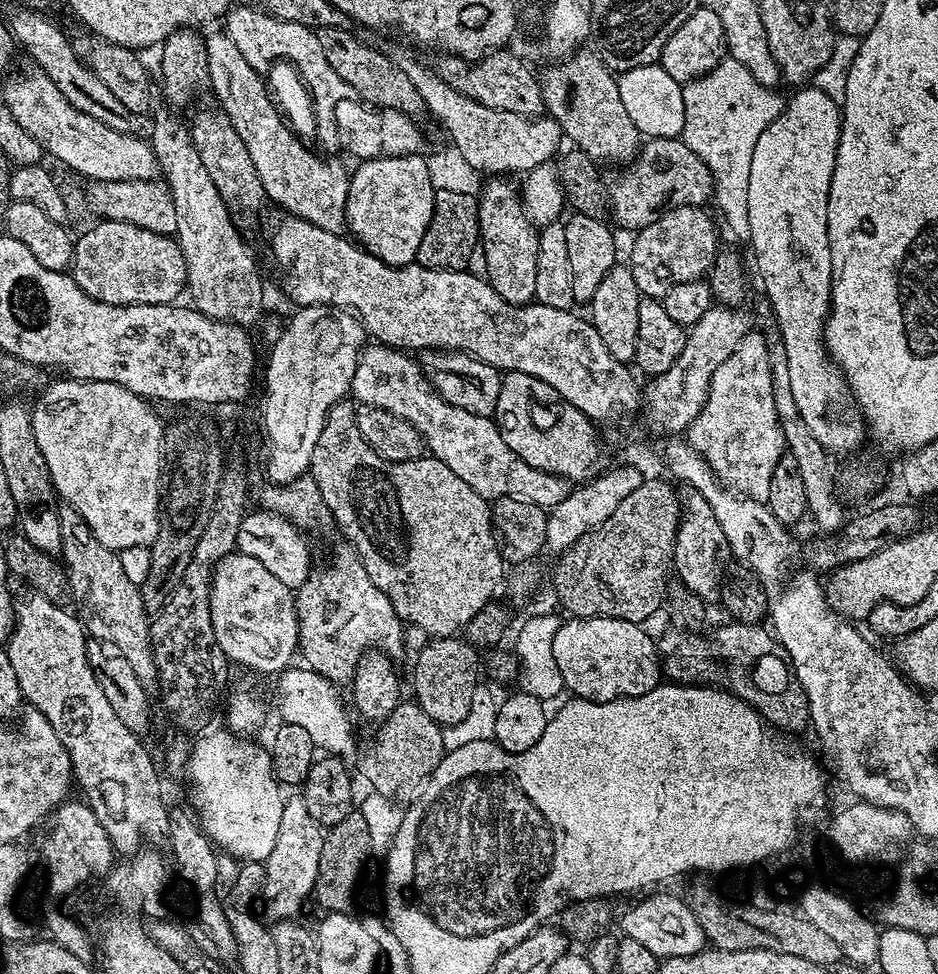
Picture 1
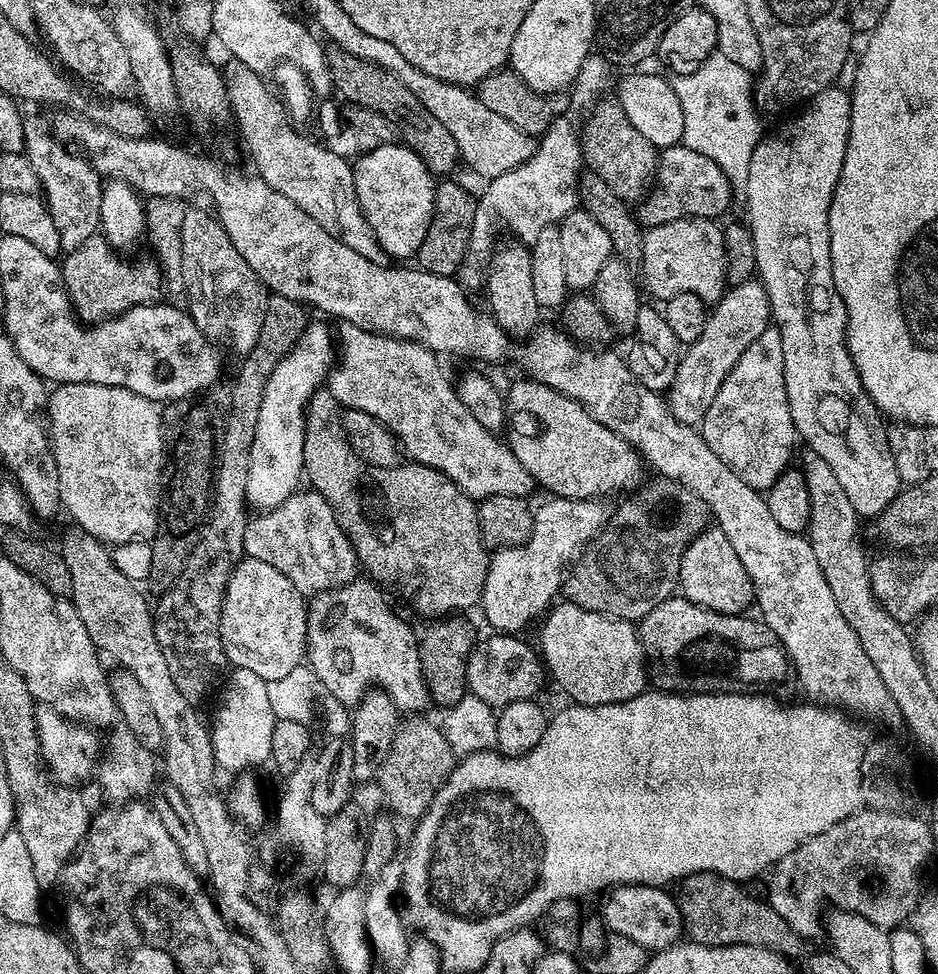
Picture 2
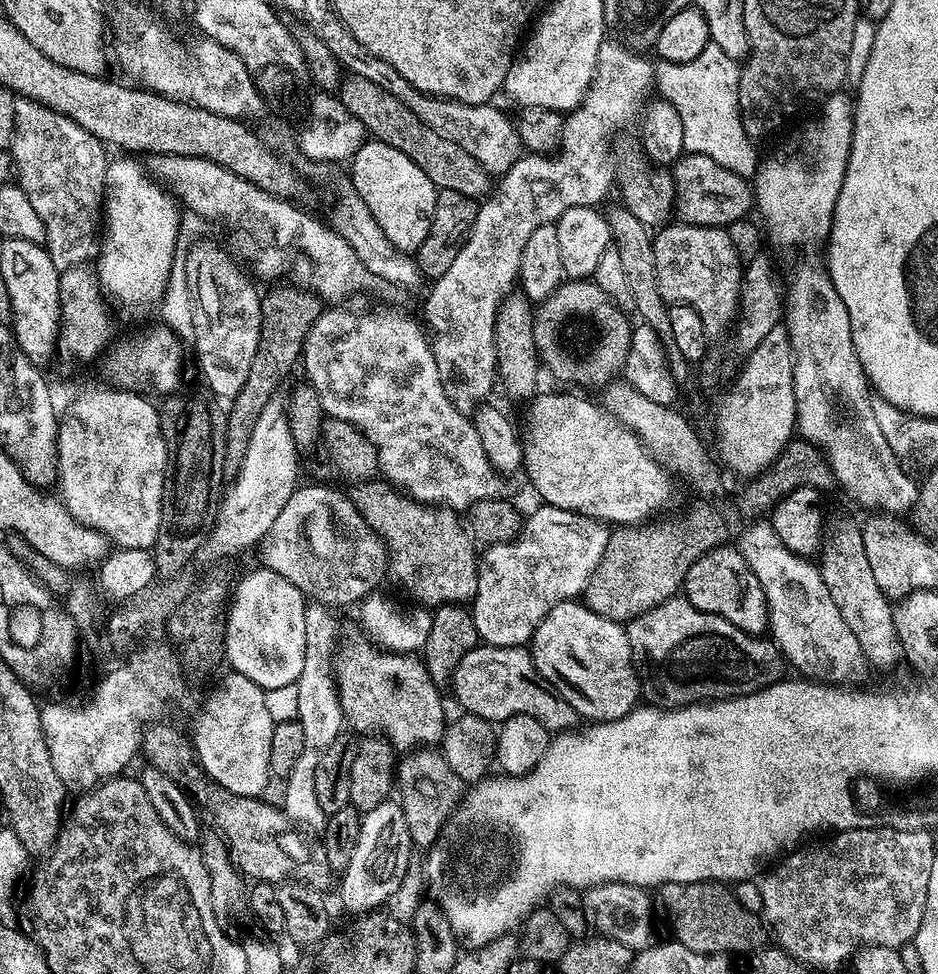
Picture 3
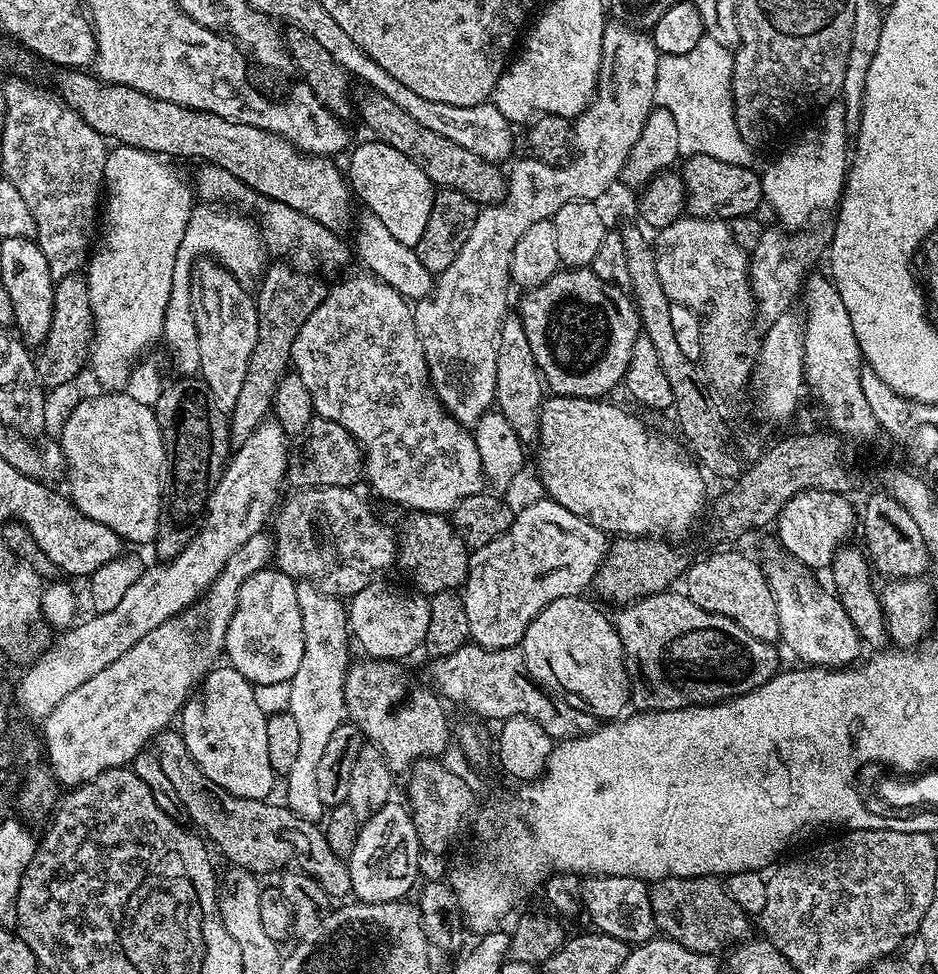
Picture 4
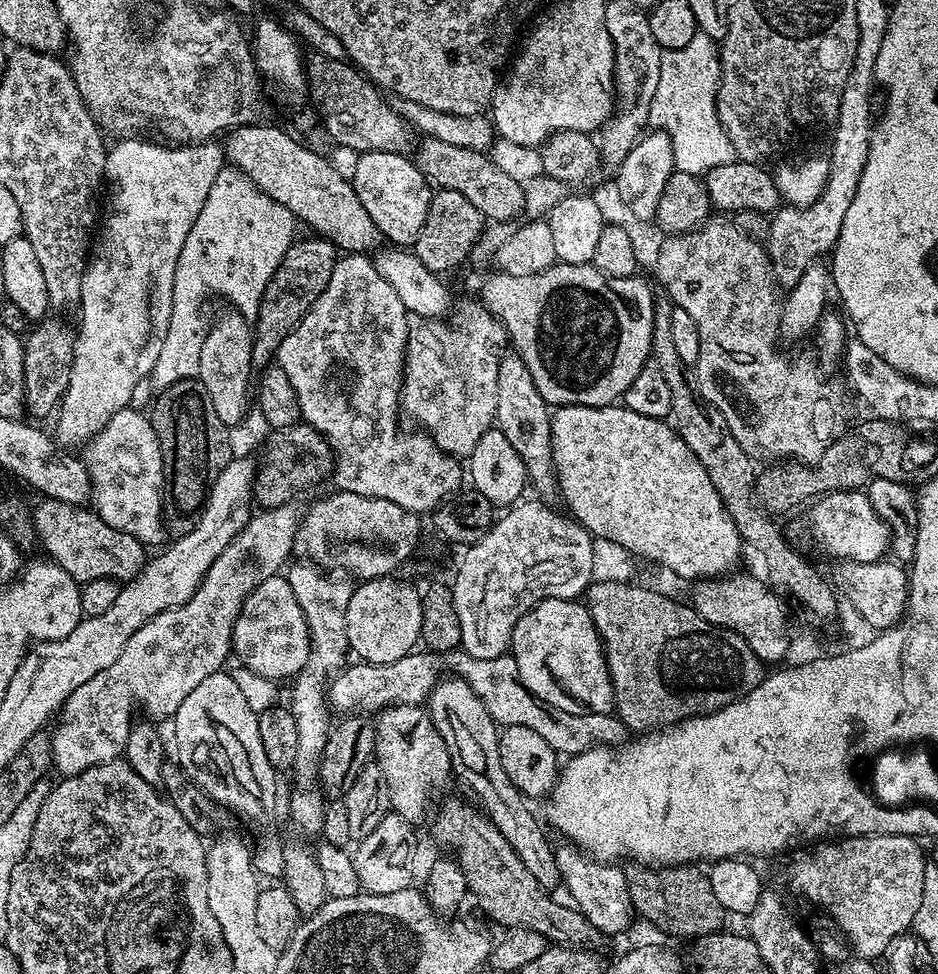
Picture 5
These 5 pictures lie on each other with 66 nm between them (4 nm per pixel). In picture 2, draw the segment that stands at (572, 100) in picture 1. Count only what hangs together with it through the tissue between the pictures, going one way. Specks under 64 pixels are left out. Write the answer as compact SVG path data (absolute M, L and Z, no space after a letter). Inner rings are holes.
M618 102L604 103L597 103L591 109L592 117L580 132L583 163L587 171L602 178L618 198L625 202L639 202L644 199L656 175L658 149L634 128Z

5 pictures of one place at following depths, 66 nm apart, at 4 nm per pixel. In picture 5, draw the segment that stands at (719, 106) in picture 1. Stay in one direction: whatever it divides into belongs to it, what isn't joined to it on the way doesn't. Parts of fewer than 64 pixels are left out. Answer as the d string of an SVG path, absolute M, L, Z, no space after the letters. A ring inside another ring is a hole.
M697 31L686 46L667 50L660 57L658 90L648 107L648 124L664 132L673 147L675 171L703 177L714 166L737 163L736 151L718 122L716 91L720 88L720 53L717 41Z

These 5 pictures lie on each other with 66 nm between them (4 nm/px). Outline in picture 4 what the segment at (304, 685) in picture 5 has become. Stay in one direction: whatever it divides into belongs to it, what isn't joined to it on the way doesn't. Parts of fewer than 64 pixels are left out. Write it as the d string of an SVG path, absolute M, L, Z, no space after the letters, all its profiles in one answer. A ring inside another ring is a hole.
M299 581L296 586L298 598L299 616L302 618L303 654L302 662L298 670L292 675L288 685L290 688L290 702L287 711L291 712L294 722L298 722L298 758L294 766L290 766L286 783L288 783L288 800L286 806L295 816L302 820L320 822L325 819L326 809L322 798L318 798L318 761L321 760L326 746L330 743L330 737L334 730L338 730L340 724L345 723L346 709L344 706L344 680L350 667L350 643L349 615L345 603L339 597L326 595L313 584Z

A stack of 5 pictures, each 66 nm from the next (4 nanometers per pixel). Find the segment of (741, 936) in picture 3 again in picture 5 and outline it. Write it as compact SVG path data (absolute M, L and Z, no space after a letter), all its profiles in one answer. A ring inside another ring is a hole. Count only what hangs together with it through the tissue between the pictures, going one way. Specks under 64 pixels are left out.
M678 864L675 866L656 866L653 868L656 868L651 872L651 867L648 866L628 866L623 869L624 871L624 877L628 879L628 889L630 890L630 898L632 899L632 907L635 909L637 913L640 912L642 915L645 916L646 919L649 920L650 923L653 924L656 928L661 928L664 932L669 932L672 936L681 936L682 939L688 940L687 942L695 941L697 936L708 936L711 934L711 932L719 932L721 929L725 927L724 924L724 918L726 918L726 911L722 907L722 905L719 904L718 899L714 896L714 891L712 891L710 882L708 881L707 875L702 871L699 872L699 867L696 866L689 866L686 864Z

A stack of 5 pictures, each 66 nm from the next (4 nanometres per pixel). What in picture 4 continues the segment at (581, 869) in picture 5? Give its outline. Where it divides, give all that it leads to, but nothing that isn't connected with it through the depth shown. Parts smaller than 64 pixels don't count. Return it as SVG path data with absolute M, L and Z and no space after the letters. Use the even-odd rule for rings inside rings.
M590 876L581 883L580 893L584 912L592 919L591 927L595 931L610 934L629 946L653 939L657 926L645 881L634 876Z

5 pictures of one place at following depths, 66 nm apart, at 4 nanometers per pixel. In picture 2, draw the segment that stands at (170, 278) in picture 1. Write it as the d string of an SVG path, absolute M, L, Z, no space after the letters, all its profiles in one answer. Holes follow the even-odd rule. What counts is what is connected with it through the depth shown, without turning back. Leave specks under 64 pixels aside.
M97 234L86 238L82 246L67 253L62 260L62 279L68 290L68 299L72 301L72 307L79 319L84 322L99 322L109 319L113 314L124 312L127 308L133 308L139 304L155 304L161 299L160 276L162 280L162 268L155 259L142 260L138 264L127 264L119 260L117 253L110 247L103 235Z

